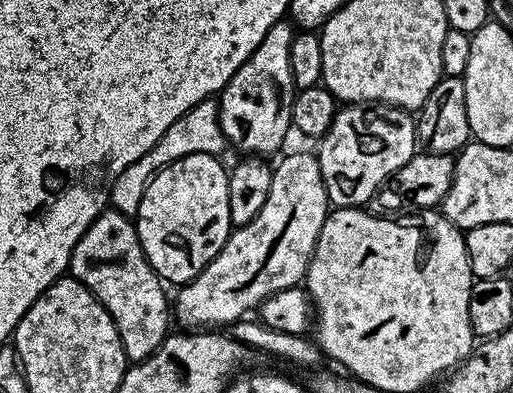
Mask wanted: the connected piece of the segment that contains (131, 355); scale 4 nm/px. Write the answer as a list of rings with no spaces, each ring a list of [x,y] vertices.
[[[112,210],[101,212],[95,218],[95,222],[91,222],[91,226],[85,231],[83,238],[79,238],[73,251],[73,257],[69,260],[69,267],[72,279],[86,284],[91,290],[91,294],[111,314],[119,338],[123,342],[126,361],[145,360],[151,354],[155,354],[155,350],[159,350],[159,346],[171,332],[171,327],[169,328],[169,324],[171,325],[171,300],[170,297],[165,297],[166,285],[143,254],[143,246],[137,237],[136,223],[130,217]]]

